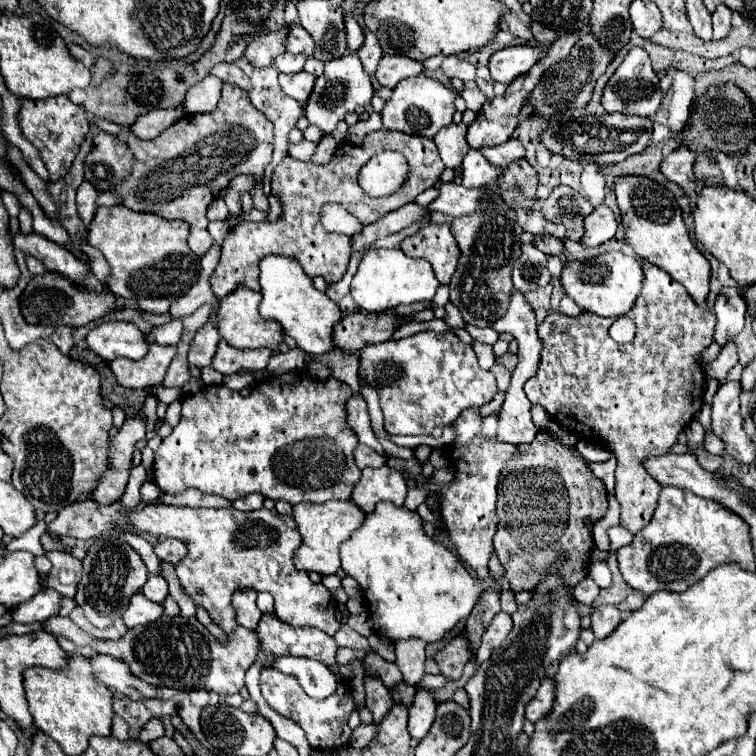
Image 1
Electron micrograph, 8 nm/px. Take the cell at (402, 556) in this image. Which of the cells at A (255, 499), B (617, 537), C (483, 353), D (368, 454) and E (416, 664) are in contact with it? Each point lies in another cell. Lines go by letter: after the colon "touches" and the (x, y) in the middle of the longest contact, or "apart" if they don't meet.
A: apart
B: apart
C: apart
D: apart
E: touches (412, 637)

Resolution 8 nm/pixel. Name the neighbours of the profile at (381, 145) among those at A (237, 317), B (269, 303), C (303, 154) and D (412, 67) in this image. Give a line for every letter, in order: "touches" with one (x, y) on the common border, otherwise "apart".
A: touches (236, 287)
B: touches (283, 255)
C: touches (299, 159)
D: apart

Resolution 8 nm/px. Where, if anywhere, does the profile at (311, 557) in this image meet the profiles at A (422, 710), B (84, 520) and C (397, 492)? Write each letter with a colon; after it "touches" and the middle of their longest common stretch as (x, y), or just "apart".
A: apart
B: touches (298, 547)
C: touches (357, 506)

